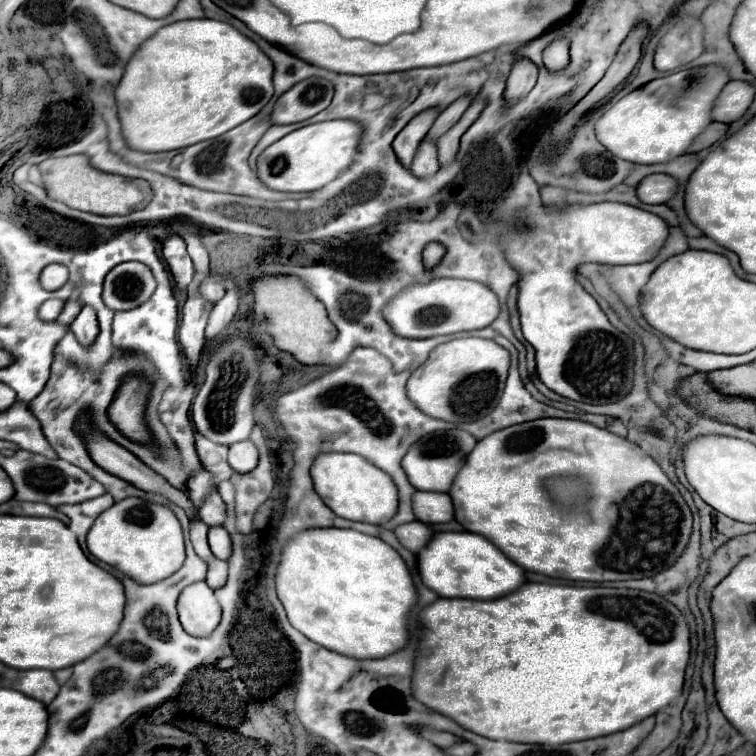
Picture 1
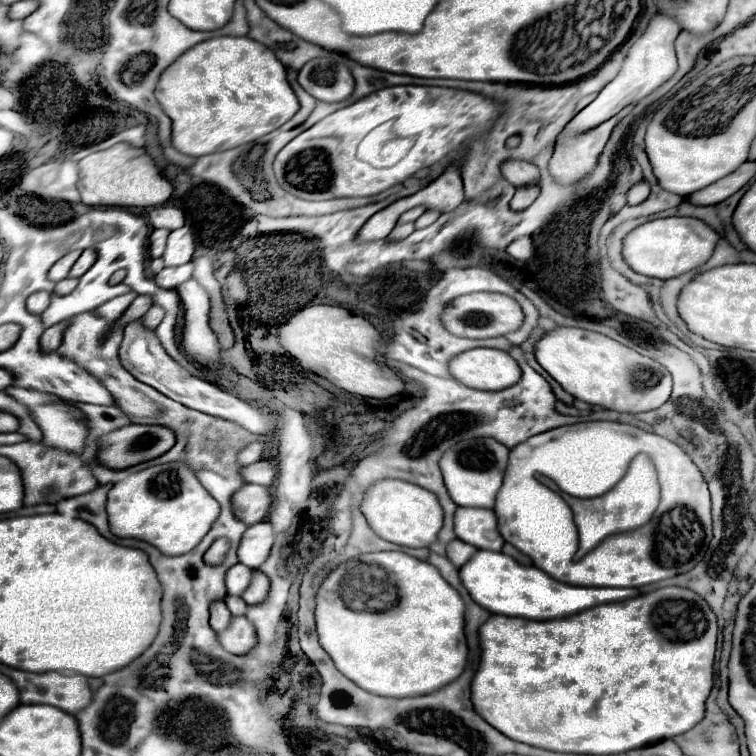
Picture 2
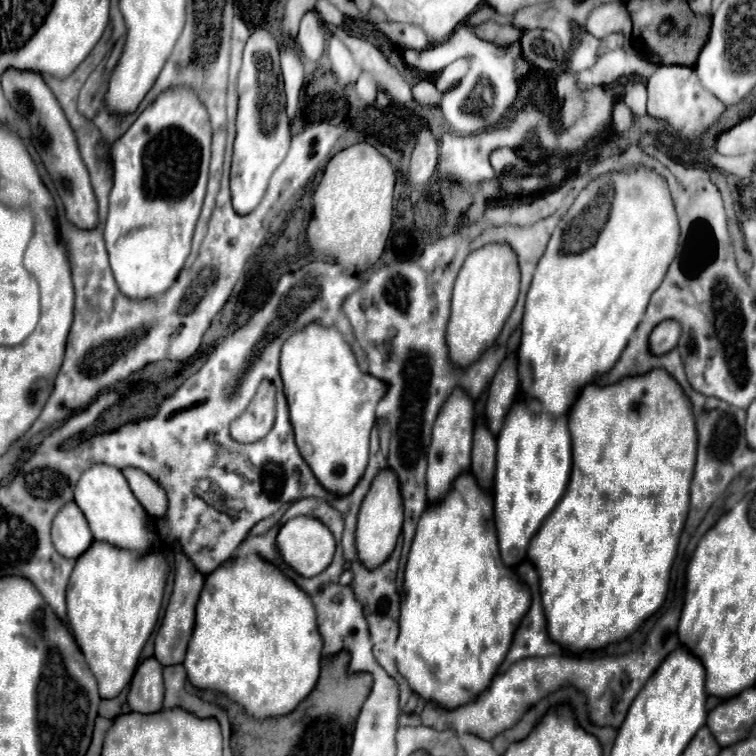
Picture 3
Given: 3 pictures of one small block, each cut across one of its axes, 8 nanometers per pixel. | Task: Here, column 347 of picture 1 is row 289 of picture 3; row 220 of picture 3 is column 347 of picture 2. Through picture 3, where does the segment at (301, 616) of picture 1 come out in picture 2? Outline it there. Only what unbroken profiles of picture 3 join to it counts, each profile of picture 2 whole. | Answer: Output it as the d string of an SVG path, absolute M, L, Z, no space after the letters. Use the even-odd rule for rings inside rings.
M370 552L340 562L316 592L314 618L320 646L330 654L336 668L362 690L378 696L406 698L434 692L434 688L456 680L466 666L464 604L458 592L432 564L404 552Z

